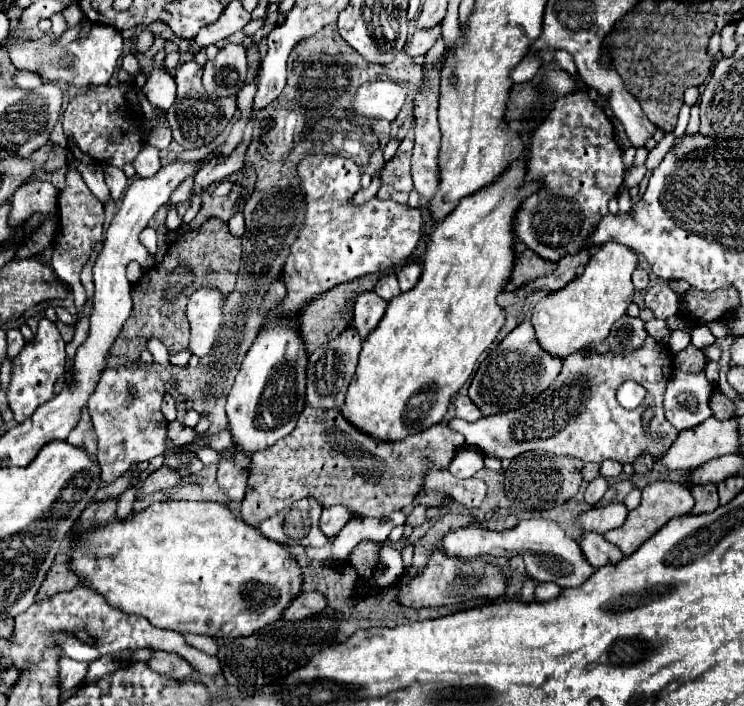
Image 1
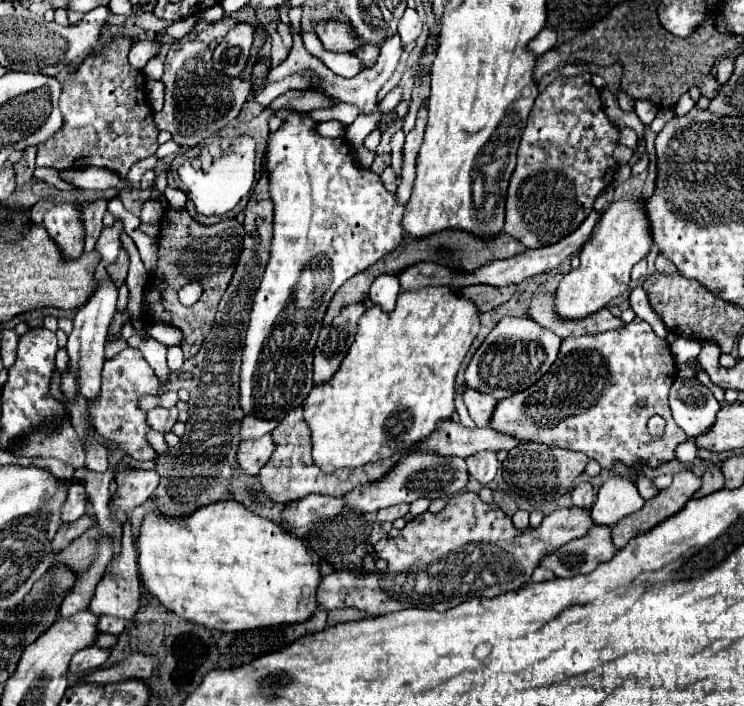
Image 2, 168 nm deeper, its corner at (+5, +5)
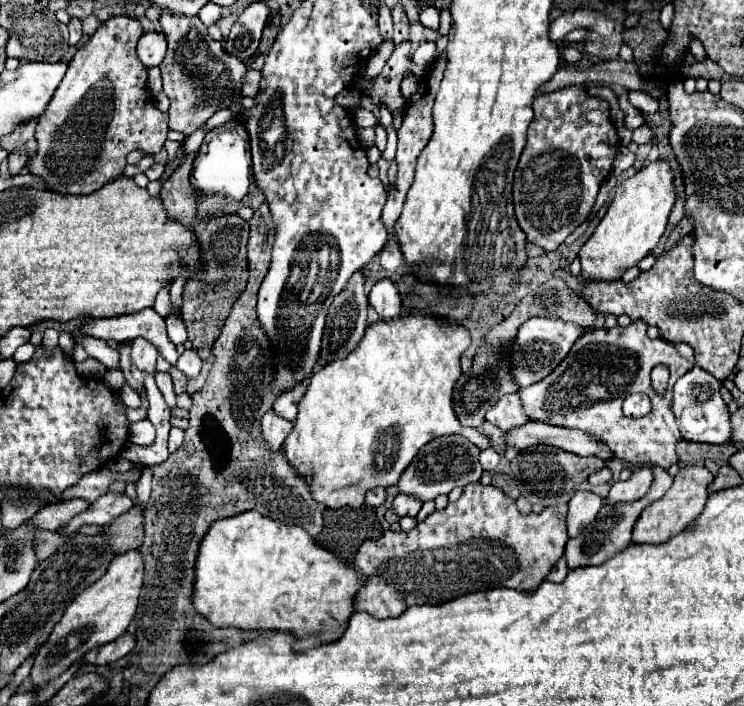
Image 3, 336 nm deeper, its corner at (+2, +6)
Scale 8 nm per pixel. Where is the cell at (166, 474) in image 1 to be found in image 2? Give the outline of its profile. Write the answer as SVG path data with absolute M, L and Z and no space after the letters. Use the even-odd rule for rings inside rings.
M120 467L118 475L116 475L116 483L118 483L118 491L114 493L110 507L112 509L122 509L124 513L130 513L132 509L136 509L138 505L142 505L158 487L160 475L156 471L128 471L126 467Z

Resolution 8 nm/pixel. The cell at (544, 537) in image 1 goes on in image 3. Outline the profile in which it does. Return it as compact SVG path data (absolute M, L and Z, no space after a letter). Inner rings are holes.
M655 466L653 468L653 486L651 490L639 498L637 502L623 502L623 504L617 504L617 506L609 506L609 504L603 504L599 514L597 514L597 520L591 522L577 538L571 538L567 542L567 548L565 548L565 556L567 556L567 564L569 568L579 568L579 566L591 566L591 564L601 564L605 562L607 558L611 558L613 554L617 554L619 550L623 550L627 544L631 544L631 532L633 532L633 526L639 518L639 514L643 512L645 506L649 506L653 502L653 498L661 498L673 484L673 478L669 476L669 472L665 468L659 468Z

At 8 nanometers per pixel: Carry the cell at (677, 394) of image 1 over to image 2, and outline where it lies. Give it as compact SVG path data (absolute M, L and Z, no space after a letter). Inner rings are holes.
M676 377L670 387L670 409L676 425L688 437L698 437L712 427L720 403L712 391L696 379Z

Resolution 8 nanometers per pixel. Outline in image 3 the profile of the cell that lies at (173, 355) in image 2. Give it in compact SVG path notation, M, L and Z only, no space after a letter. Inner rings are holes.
M185 350L181 356L179 356L179 362L177 362L177 368L185 374L185 376L197 376L201 372L201 364L203 360L197 356L195 350Z

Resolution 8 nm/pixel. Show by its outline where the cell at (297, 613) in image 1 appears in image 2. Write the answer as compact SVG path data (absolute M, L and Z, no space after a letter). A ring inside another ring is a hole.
M460 493L448 499L446 507L438 513L422 513L406 523L406 527L400 531L394 539L382 539L374 547L378 557L384 557L388 561L386 573L352 573L352 571L338 571L322 579L316 591L316 603L318 609L336 609L336 607L358 607L366 611L368 615L386 615L392 611L402 609L434 609L434 611L446 611L462 601L468 601L472 597L496 597L508 591L516 591L518 587L526 585L530 581L532 571L536 569L540 557L546 551L554 551L560 545L586 537L592 529L590 511L580 507L570 509L558 509L544 517L538 529L524 533L518 533L514 529L514 523L510 517L504 515L504 511L498 505L482 503L476 493Z

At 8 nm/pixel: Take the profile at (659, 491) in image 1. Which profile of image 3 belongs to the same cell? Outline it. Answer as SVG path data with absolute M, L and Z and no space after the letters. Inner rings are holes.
M683 466L679 470L679 474L675 476L673 486L665 492L665 496L655 500L641 512L641 516L633 528L633 542L663 544L663 542L671 540L673 536L677 536L681 530L685 530L701 514L701 510L707 502L707 486L711 482L713 482L713 474L705 466Z

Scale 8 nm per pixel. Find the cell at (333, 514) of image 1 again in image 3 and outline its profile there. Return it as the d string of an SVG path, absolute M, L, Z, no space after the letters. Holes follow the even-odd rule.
M449 434L445 438L435 438L409 464L409 468L405 470L405 474L399 480L399 490L405 494L413 494L425 502L425 500L437 498L439 494L449 494L457 486L465 488L467 484L479 482L479 478L483 474L481 464L479 464L479 452L481 450L475 444L471 444L467 438L461 438L457 434L453 434L453 436Z

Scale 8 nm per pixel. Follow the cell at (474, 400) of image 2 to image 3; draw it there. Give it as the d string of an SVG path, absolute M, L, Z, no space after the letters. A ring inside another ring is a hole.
M505 394L489 412L487 422L499 426L503 432L509 432L525 422L531 422L531 418L525 414L521 406L521 398L517 394Z

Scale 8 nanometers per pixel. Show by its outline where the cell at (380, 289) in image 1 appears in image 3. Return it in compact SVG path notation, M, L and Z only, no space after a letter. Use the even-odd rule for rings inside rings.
M379 280L369 292L369 304L383 320L397 318L401 314L401 298L391 280Z

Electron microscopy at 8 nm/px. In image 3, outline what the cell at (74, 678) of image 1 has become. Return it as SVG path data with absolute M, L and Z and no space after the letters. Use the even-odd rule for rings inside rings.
M125 632L121 638L117 638L113 642L107 642L103 646L93 648L83 658L89 664L109 664L109 662L115 662L115 660L127 656L133 650L133 646L135 646L135 636Z

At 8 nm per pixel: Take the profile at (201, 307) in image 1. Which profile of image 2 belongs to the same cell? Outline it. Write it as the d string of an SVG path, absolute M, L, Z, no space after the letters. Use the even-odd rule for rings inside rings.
M146 322L146 329L152 339L164 343L164 345L182 345L184 333L176 327L161 322Z

